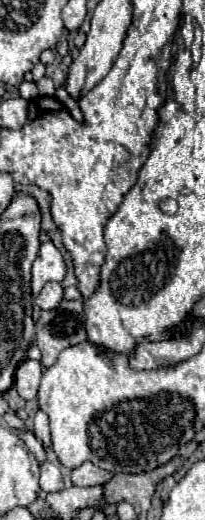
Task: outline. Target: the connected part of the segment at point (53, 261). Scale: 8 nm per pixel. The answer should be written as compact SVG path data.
M53 242L41 244L39 256L33 262L33 284L31 284L33 296L37 296L47 282L63 282L65 274L67 264L63 254L53 246Z

